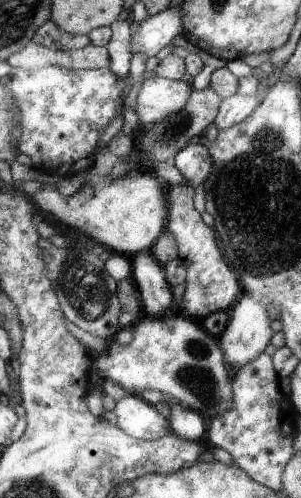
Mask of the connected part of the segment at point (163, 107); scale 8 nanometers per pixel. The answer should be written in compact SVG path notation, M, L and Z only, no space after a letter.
M156 75L143 81L135 111L142 123L157 123L183 111L193 90L190 78L170 80Z

